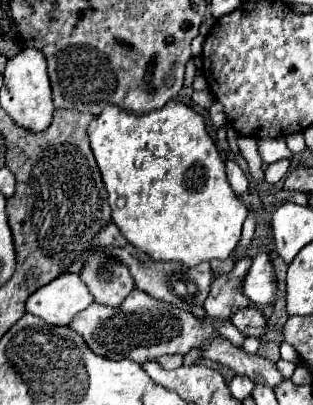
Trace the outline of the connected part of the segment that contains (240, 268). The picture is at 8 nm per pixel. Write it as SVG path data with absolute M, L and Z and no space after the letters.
M242 257L228 275L212 281L210 295L204 301L204 309L210 317L228 319L238 307L250 305L250 299L242 293L242 277L246 277L250 269L250 261L252 257Z

